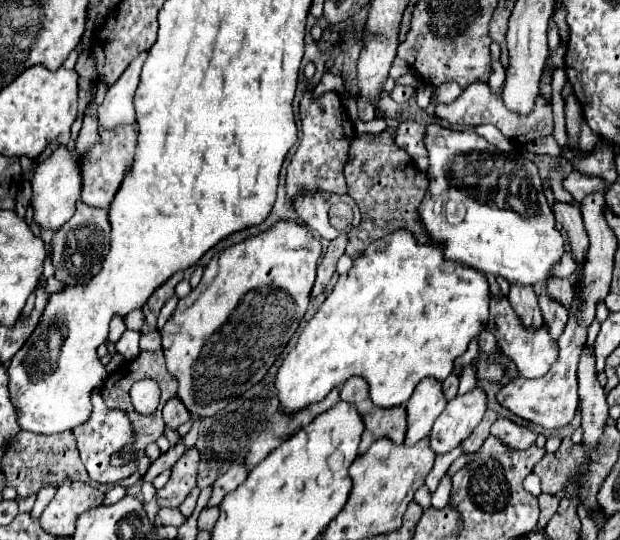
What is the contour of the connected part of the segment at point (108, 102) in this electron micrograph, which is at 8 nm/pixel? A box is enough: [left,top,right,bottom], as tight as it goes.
[98,51,148,126]

